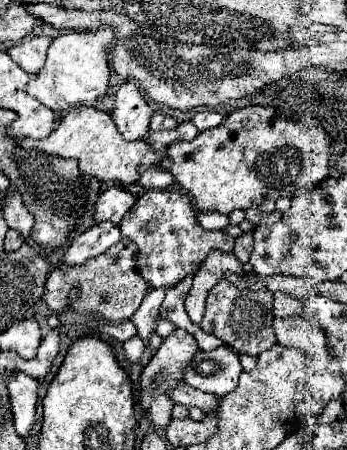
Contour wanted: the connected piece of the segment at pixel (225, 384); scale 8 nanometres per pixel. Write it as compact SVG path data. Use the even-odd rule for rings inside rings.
M223 346L223 348L217 348L213 352L199 350L193 356L193 360L185 366L183 382L187 382L189 386L193 386L197 390L207 392L207 394L225 396L237 388L237 380L239 380L241 372L243 372L243 368L241 368L239 356L235 354L233 348ZM201 362L213 362L217 366L217 372L201 374L199 372Z

